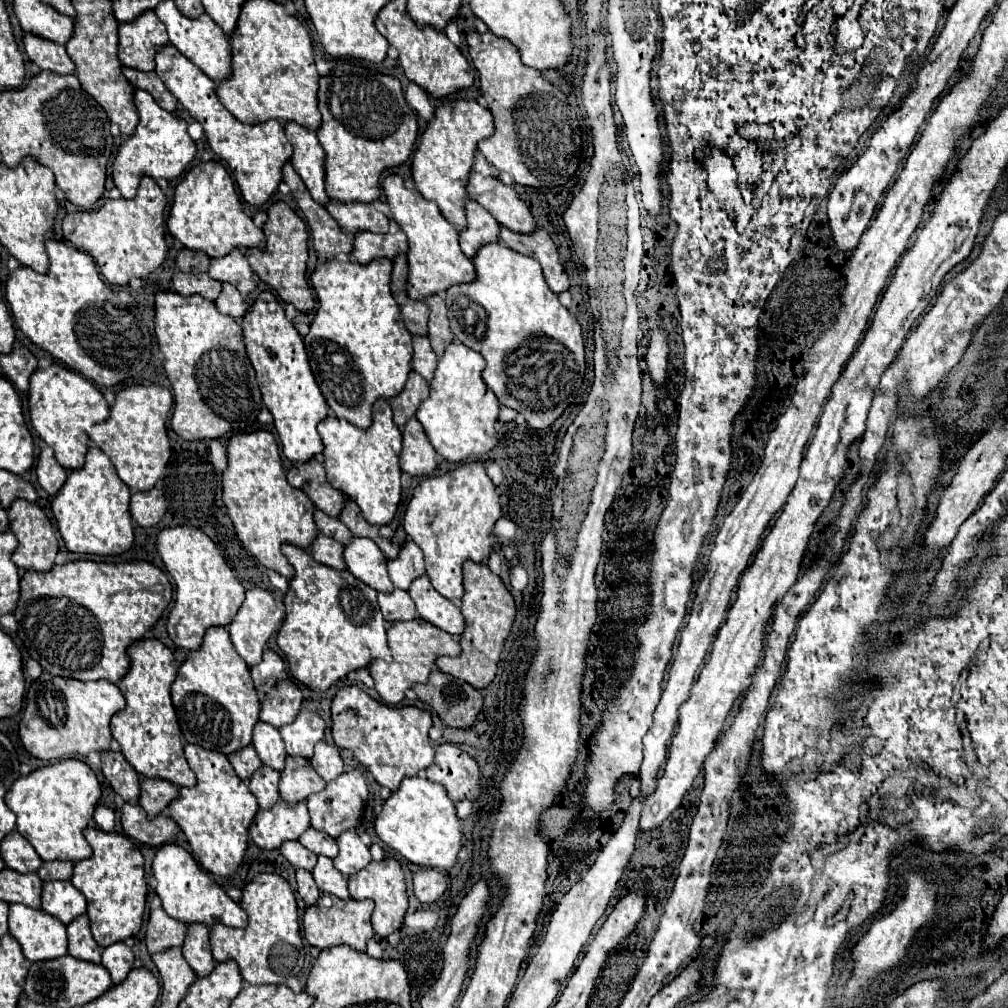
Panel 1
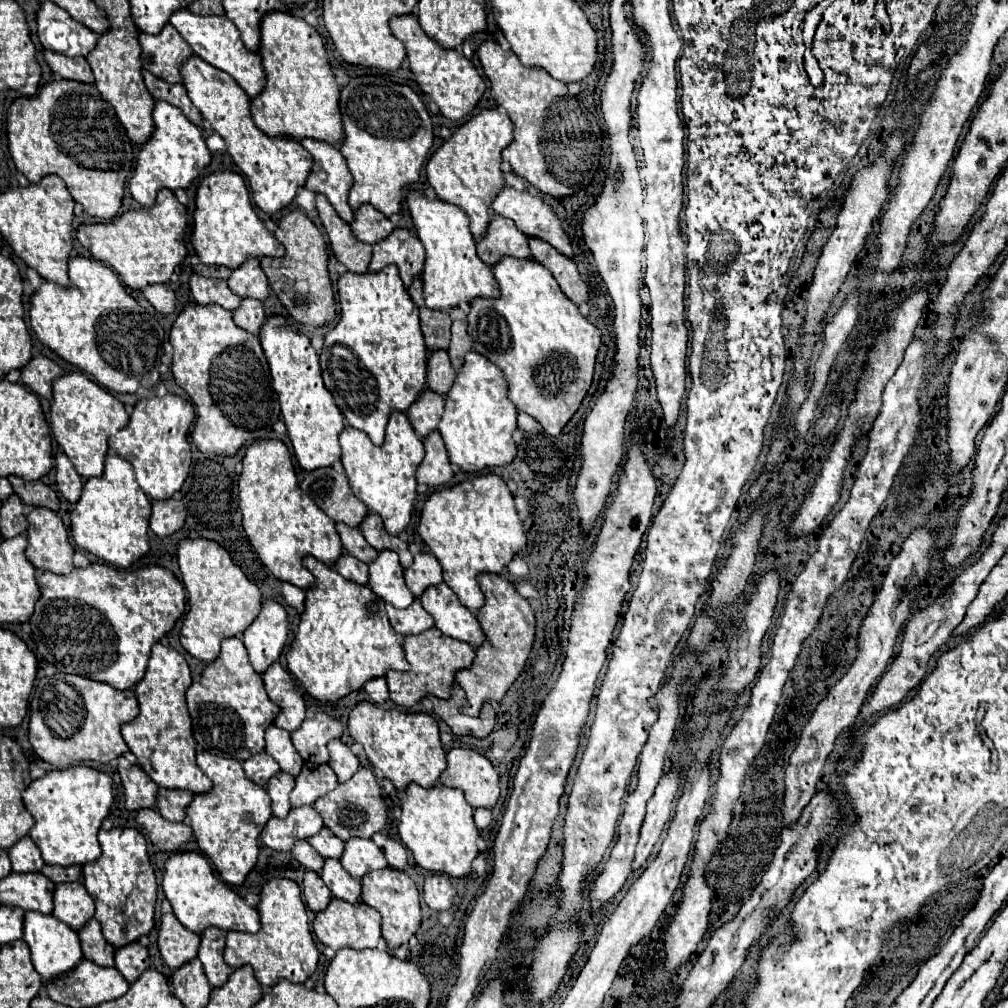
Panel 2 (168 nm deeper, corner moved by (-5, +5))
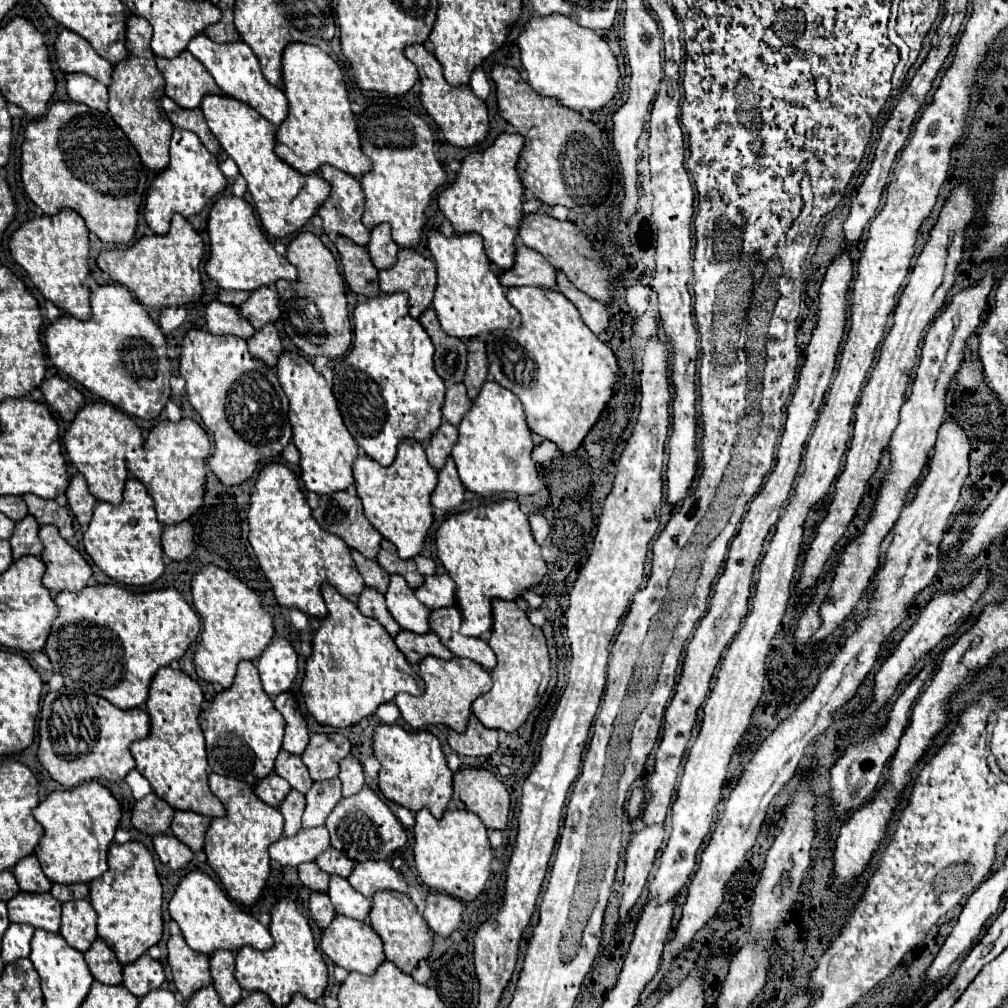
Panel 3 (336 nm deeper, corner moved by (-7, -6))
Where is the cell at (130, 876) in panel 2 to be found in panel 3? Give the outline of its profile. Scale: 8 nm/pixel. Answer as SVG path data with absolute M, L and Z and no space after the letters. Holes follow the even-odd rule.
M139 841L111 845L107 863L107 873L89 883L89 901L97 911L99 937L115 951L117 959L127 965L139 959L163 937L163 889L155 871L153 855Z

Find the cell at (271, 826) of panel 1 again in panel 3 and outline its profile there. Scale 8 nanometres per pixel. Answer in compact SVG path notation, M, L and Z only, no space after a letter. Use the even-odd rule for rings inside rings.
M325 827L301 829L295 837L281 837L277 843L269 847L269 855L273 861L297 867L305 861L315 861L321 851L329 847L329 831Z

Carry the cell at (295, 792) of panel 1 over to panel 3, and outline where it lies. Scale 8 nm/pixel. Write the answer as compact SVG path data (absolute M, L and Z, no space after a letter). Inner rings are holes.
M317 781L309 789L307 807L303 813L303 827L319 827L325 823L327 815L333 811L335 803L341 799L341 781Z

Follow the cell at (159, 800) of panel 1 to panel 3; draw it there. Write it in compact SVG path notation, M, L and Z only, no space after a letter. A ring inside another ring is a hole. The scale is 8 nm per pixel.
M175 811L171 831L175 833L175 837L181 843L185 843L193 853L197 853L203 849L203 841L205 841L205 833L207 833L209 823L211 823L211 819L203 817L199 813Z

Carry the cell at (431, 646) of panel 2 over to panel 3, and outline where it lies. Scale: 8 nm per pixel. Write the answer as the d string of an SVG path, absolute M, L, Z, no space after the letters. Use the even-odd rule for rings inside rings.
M425 657L419 663L419 675L425 681L425 693L419 697L399 693L395 703L403 715L403 719L413 729L423 729L427 725L445 725L457 733L467 731L467 723L471 717L471 703L475 697L485 695L491 689L491 675L471 659L453 657L451 661L443 661L437 657Z

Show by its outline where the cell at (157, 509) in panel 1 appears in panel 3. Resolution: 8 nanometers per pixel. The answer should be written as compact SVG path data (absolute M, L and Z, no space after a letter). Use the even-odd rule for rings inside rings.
M185 521L179 525L165 527L163 531L163 551L171 561L185 561L193 551L193 527Z

